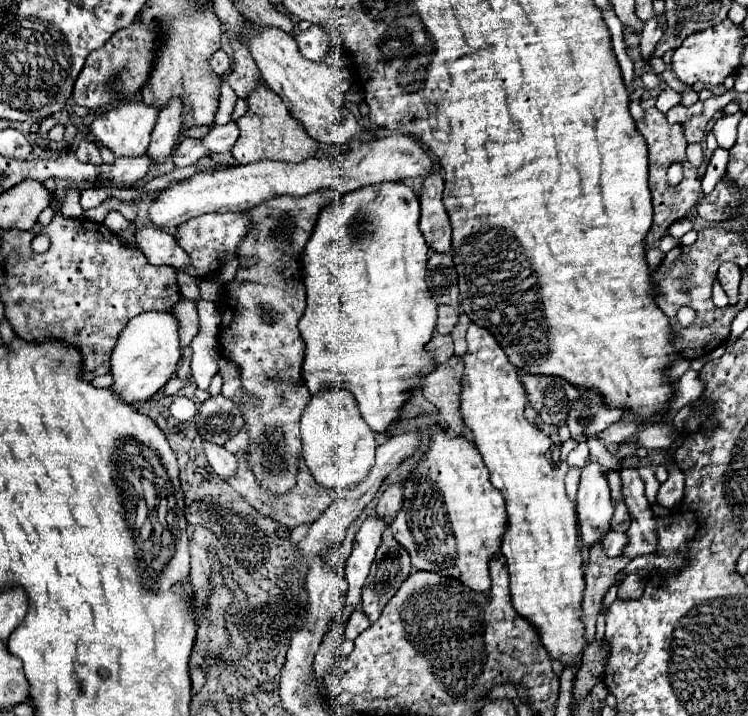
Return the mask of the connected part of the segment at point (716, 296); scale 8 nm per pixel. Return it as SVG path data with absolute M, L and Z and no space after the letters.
M715 279L713 288L712 288L712 300L714 304L719 308L722 308L728 305L727 295L725 294L722 286L720 285L717 279Z

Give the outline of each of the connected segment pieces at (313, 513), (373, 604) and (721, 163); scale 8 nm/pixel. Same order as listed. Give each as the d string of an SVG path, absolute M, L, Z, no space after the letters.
M247 453L237 455L237 471L235 471L233 477L229 477L227 483L229 483L237 493L241 493L259 513L263 513L263 515L267 515L267 517L283 523L285 527L293 529L293 527L297 527L297 525L301 525L301 523L313 523L313 521L333 503L333 495L337 495L333 489L327 489L327 487L319 485L319 483L313 479L311 471L303 465L303 457L301 457L301 455L299 455L297 465L299 465L297 483L295 483L295 487L293 487L291 491L287 491L287 493L283 493L283 495L271 495L267 489L263 489L263 487L257 483L255 473L253 473L251 467L249 467L249 455L247 455Z
M385 535L385 541L379 553L375 555L361 595L363 613L369 617L371 623L379 617L385 603L395 595L397 587L407 579L409 573L411 573L409 553L397 541L393 541L393 537Z
M715 151L711 161L709 161L709 167L701 179L701 185L703 185L703 193L709 193L725 175L725 167L727 167L727 157L729 153L727 151Z

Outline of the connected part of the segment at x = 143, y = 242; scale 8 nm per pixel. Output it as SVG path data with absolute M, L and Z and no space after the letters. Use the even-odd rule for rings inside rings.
M151 225L151 227L133 227L133 237L137 241L137 247L145 253L149 263L155 265L169 265L169 267L185 267L189 265L189 255L181 245L177 243L175 235Z

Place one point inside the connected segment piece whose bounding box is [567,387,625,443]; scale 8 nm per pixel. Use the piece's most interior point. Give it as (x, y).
(590, 415)

